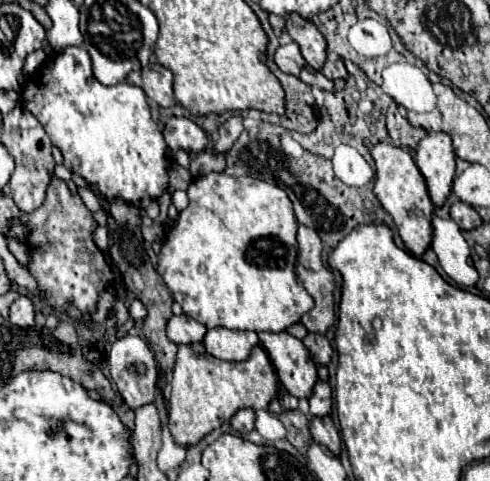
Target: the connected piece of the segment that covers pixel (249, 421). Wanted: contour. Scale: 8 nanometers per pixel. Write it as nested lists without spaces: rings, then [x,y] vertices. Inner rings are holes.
[[[240,409],[236,411],[236,415],[232,417],[232,427],[240,433],[250,433],[254,429],[254,419],[256,419],[256,413],[252,409]]]

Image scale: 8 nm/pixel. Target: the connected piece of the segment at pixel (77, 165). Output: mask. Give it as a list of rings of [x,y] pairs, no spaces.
[[[66,47],[36,75],[26,81],[22,93],[24,107],[40,121],[52,143],[62,151],[64,165],[82,175],[86,181],[96,183],[106,199],[118,197],[138,205],[142,199],[160,199],[168,189],[168,145],[150,117],[150,107],[144,91],[126,81],[118,85],[100,85],[92,75],[92,63],[86,49]]]

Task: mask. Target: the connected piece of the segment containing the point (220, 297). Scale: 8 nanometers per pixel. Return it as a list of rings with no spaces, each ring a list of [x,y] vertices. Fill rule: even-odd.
[[[208,173],[208,175],[192,181],[186,193],[188,193],[190,205],[184,211],[178,213],[178,219],[174,221],[174,225],[170,227],[170,231],[166,233],[166,237],[162,241],[162,253],[158,255],[158,273],[164,279],[164,283],[168,285],[168,289],[172,291],[174,301],[182,305],[184,315],[188,315],[190,319],[206,325],[208,329],[216,327],[216,325],[224,325],[228,329],[256,331],[256,333],[262,333],[262,331],[280,333],[280,331],[288,331],[290,325],[300,323],[302,315],[312,309],[312,297],[306,293],[306,289],[300,285],[300,279],[296,277],[296,247],[294,245],[296,245],[298,223],[296,223],[296,217],[294,217],[292,203],[288,201],[288,195],[280,187],[270,185],[266,181],[252,179],[248,175],[228,177],[226,173]]]

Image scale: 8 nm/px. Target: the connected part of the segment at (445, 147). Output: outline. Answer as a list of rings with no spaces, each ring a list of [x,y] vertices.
[[[428,133],[416,149],[416,165],[426,179],[434,205],[442,205],[452,189],[456,155],[452,139],[446,133]]]

